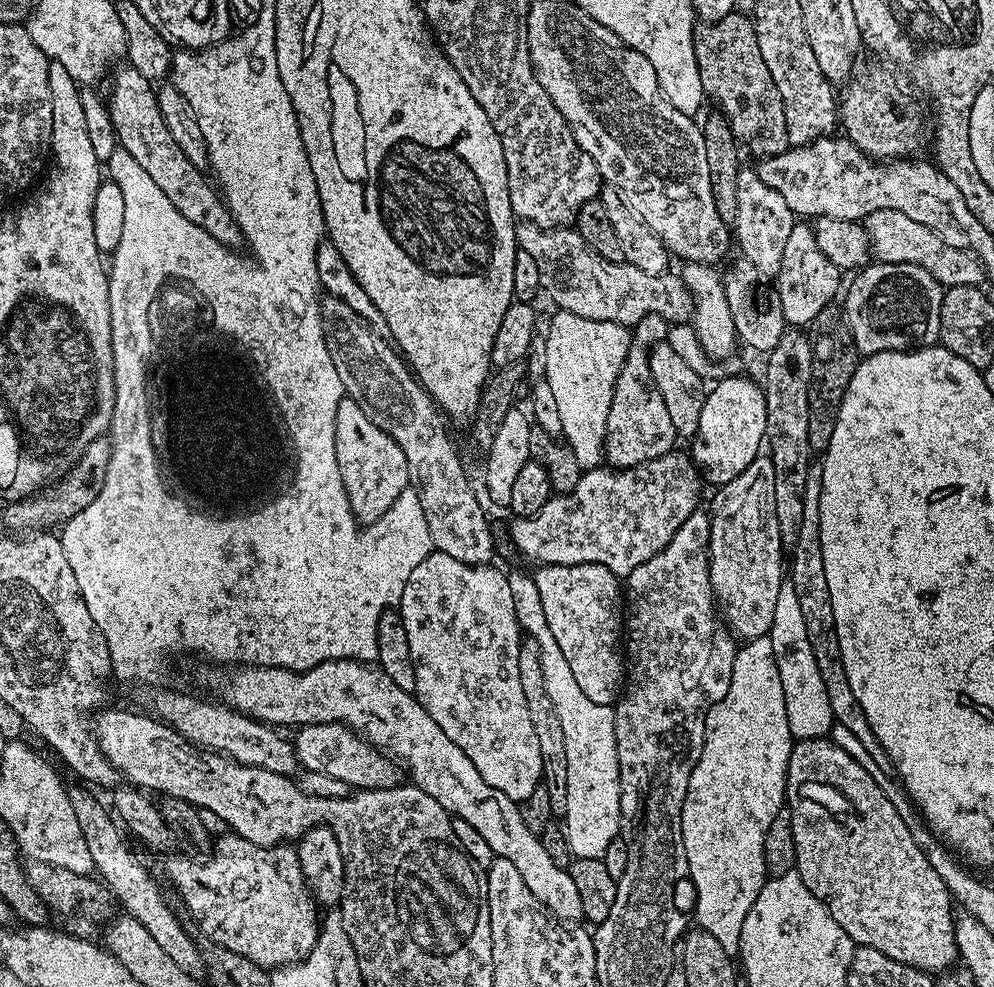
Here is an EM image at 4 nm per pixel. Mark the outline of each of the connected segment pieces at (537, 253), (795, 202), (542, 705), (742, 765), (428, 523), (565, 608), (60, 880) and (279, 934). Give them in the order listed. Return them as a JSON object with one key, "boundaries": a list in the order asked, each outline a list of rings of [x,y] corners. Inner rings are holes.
{"boundaries":[[[[520,222],[516,225],[516,243],[519,251],[530,254],[530,258],[534,258],[534,263],[538,265],[543,295],[545,297],[548,295],[557,304],[555,306],[557,309],[578,314],[582,318],[594,318],[602,322],[614,322],[625,326],[635,325],[646,314],[660,314],[669,322],[688,322],[693,319],[692,293],[688,291],[688,287],[684,285],[679,275],[655,276],[638,270],[638,266],[633,264],[610,262],[602,258],[602,254],[586,246],[586,242],[580,237],[575,227],[542,230],[536,224]]],[[[847,138],[836,139],[792,146],[777,156],[763,157],[755,165],[762,182],[786,198],[793,217],[825,216],[860,222],[874,210],[887,208],[900,210],[930,230],[938,230],[940,238],[946,236],[946,222],[964,222],[968,218],[970,206],[966,206],[958,186],[935,163],[915,164],[912,158],[884,163],[866,155]]],[[[531,638],[521,639],[518,650],[518,674],[522,678],[522,695],[526,697],[526,706],[530,710],[530,722],[534,722],[534,734],[538,734],[538,750],[542,750],[544,774],[543,787],[550,794],[553,813],[563,813],[566,802],[566,738],[562,738],[562,722],[558,722],[558,713],[554,711],[554,702],[546,692],[546,678],[540,661],[540,647]]],[[[759,636],[753,640],[741,643],[736,649],[734,670],[730,674],[730,690],[726,690],[726,698],[718,702],[706,714],[704,723],[704,745],[702,754],[690,774],[690,782],[684,799],[684,845],[686,846],[686,862],[688,863],[687,879],[692,880],[692,888],[696,891],[696,920],[699,927],[704,928],[714,938],[718,938],[722,950],[735,957],[740,951],[740,935],[742,922],[746,922],[746,914],[750,914],[750,906],[754,906],[754,898],[762,890],[764,881],[768,876],[766,862],[764,861],[764,831],[774,822],[780,808],[786,804],[786,785],[788,782],[788,759],[792,753],[794,741],[790,734],[790,726],[786,722],[786,702],[782,698],[782,682],[778,678],[778,666],[774,658],[774,648],[768,636]]],[[[327,295],[321,299],[320,317],[323,320],[323,332],[326,338],[327,352],[333,359],[334,370],[338,373],[338,378],[342,381],[345,395],[358,403],[362,411],[366,414],[366,418],[370,418],[370,422],[374,422],[374,426],[378,426],[378,430],[386,430],[386,434],[390,434],[390,438],[394,438],[394,442],[398,442],[398,447],[402,449],[402,454],[406,454],[406,466],[408,467],[408,479],[411,487],[414,489],[415,495],[420,498],[420,515],[422,517],[423,527],[426,529],[427,539],[430,541],[433,549],[442,554],[450,554],[450,558],[458,558],[458,562],[466,562],[467,564],[492,564],[494,560],[494,549],[492,546],[492,529],[493,525],[488,524],[488,520],[484,517],[484,508],[480,505],[480,500],[476,497],[476,492],[472,489],[472,484],[468,481],[468,472],[464,469],[464,464],[460,461],[460,456],[456,453],[456,448],[452,445],[452,440],[448,437],[448,432],[444,429],[446,425],[445,417],[442,415],[436,404],[433,403],[431,396],[421,386],[419,380],[413,375],[404,358],[400,356],[397,349],[381,334],[377,332],[371,325],[365,323],[360,316],[356,315],[350,306],[342,302],[341,299]]],[[[541,564],[531,573],[531,578],[538,586],[538,596],[542,598],[542,614],[546,614],[546,626],[550,626],[550,634],[554,634],[554,642],[558,642],[558,650],[566,658],[574,678],[578,682],[578,690],[590,698],[595,704],[615,705],[622,695],[622,689],[626,684],[626,656],[622,651],[622,629],[626,624],[626,600],[622,595],[621,577],[615,576],[612,571],[601,564]]],[[[28,860],[24,866],[25,880],[35,893],[42,898],[44,905],[53,916],[55,924],[62,924],[61,929],[73,939],[97,941],[100,927],[103,927],[113,915],[114,901],[112,893],[99,879],[74,873],[46,862]]],[[[226,835],[216,844],[216,856],[210,857],[205,864],[195,864],[192,860],[172,860],[168,864],[168,876],[181,902],[196,919],[201,932],[199,935],[242,958],[250,958],[250,962],[265,970],[304,960],[310,950],[314,950],[321,921],[318,916],[316,920],[318,905],[302,878],[302,866],[295,847],[282,843],[275,844],[273,848],[263,848],[238,835]]]]}

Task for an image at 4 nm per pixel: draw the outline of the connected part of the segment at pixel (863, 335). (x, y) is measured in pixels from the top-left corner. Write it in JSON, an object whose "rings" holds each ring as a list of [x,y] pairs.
{"rings":[[[869,262],[855,273],[848,297],[842,300],[842,316],[854,338],[854,346],[861,357],[879,352],[903,352],[908,349],[931,348],[940,338],[942,298],[946,288],[939,284],[922,265],[883,264]]]}

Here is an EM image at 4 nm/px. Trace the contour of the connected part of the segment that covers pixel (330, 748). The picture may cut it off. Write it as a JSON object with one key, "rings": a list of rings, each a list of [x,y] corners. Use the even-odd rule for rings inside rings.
{"rings":[[[305,724],[297,727],[295,732],[296,762],[303,770],[338,778],[339,781],[346,782],[352,790],[395,788],[401,783],[401,765],[392,757],[379,752],[372,744],[367,744],[344,724]]]}

